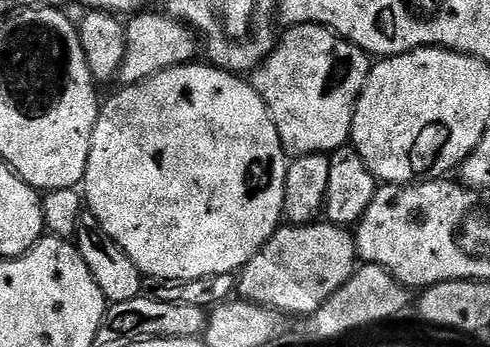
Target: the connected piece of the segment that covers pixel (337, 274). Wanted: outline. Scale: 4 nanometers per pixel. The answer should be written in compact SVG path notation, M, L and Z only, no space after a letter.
M325 221L282 225L242 268L236 291L249 303L259 303L287 316L309 317L350 280L355 270L356 239L349 230Z

